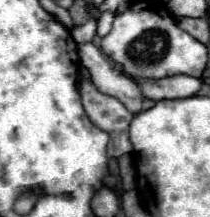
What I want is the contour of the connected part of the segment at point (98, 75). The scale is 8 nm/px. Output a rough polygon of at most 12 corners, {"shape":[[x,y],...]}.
{"shape":[[93,43],[79,45],[99,91],[119,99],[131,113],[145,97]]}

